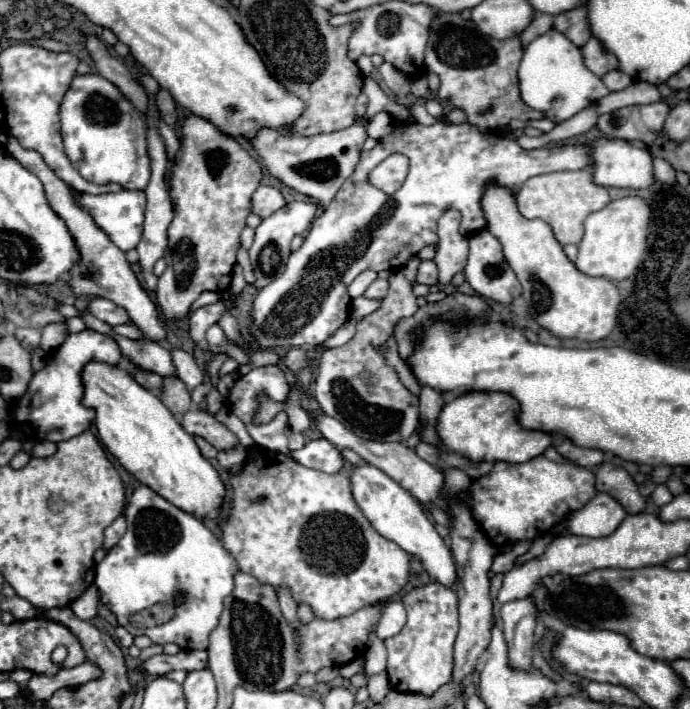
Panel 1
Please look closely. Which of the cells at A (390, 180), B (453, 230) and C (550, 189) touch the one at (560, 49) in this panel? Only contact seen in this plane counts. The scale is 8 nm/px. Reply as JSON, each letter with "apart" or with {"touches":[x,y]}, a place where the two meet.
{"A":"apart","B":"apart","C":"apart"}

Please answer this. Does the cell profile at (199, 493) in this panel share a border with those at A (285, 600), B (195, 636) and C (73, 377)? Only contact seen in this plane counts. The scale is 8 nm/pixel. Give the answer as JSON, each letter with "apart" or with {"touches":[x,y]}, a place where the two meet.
{"A":"apart","B":{"touches":[169,501]},"C":{"touches":[83,387]}}

